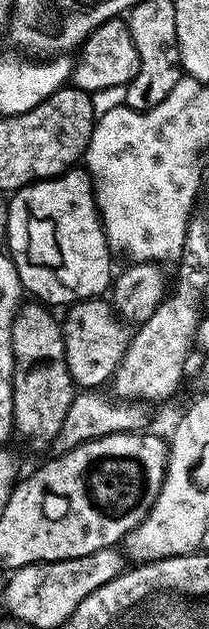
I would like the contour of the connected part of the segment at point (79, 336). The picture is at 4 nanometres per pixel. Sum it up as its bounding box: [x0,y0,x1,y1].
[61,297,131,390]

